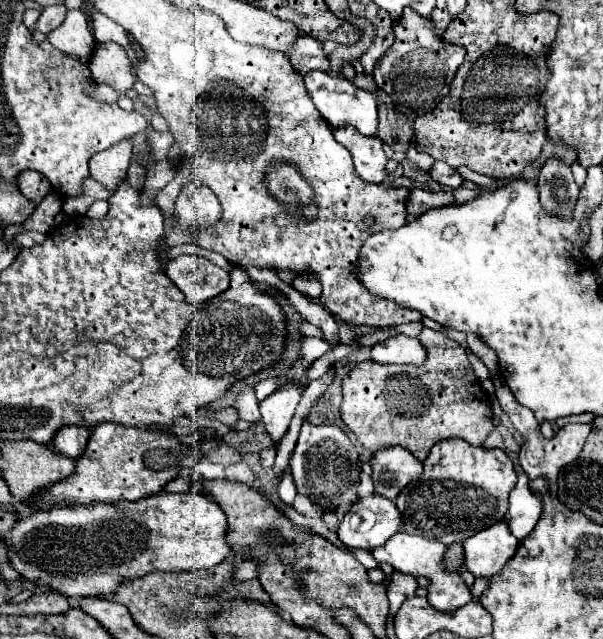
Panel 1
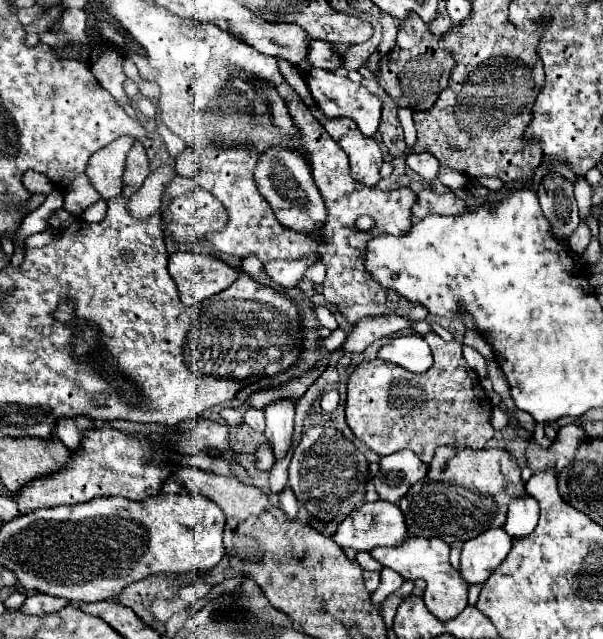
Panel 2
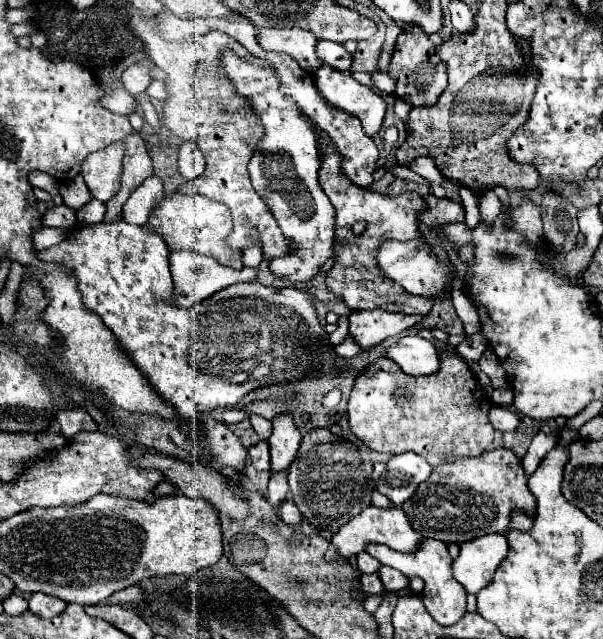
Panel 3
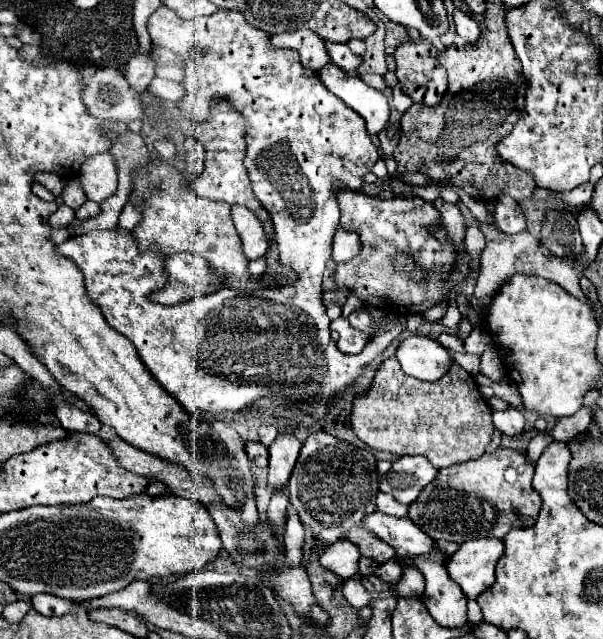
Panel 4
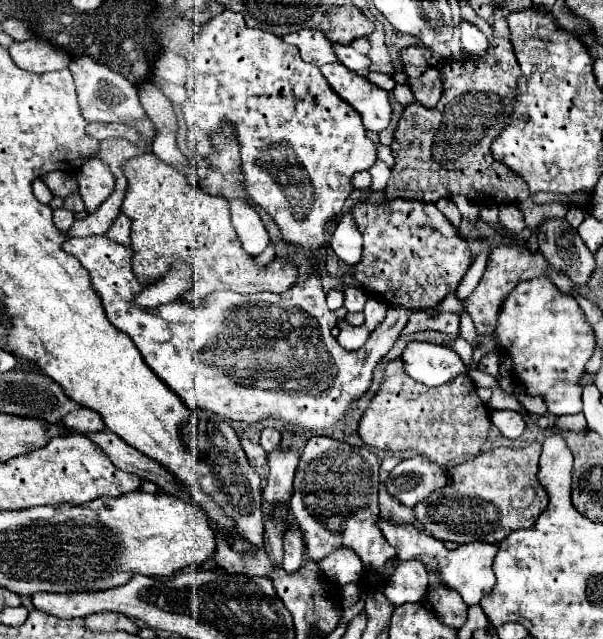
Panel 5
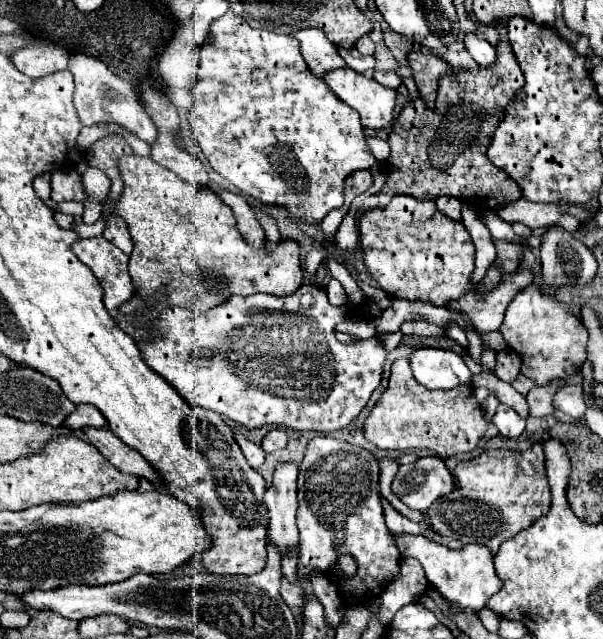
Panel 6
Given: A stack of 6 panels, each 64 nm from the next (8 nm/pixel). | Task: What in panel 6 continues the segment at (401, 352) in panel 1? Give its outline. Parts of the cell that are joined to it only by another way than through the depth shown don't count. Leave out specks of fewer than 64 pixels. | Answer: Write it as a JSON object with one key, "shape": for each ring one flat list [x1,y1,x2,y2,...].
{"shape":[[414,348,408,360,414,378,428,390,454,388,458,384,472,386,472,372,456,352,442,348]]}

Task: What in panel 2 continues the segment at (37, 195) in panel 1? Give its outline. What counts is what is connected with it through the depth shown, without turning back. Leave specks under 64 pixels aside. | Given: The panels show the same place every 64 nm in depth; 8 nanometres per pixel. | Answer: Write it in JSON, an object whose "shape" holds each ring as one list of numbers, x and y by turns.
{"shape":[[28,170,22,176,22,184,30,194,50,194,56,188,44,174,34,172,34,170]]}

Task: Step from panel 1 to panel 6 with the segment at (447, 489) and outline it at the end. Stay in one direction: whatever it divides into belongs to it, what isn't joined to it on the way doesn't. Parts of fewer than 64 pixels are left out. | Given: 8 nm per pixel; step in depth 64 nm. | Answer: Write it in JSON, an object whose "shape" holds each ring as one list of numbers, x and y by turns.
{"shape":[[534,442,526,454,518,450,486,450,478,458,458,462,452,474,456,490,436,500,424,514,428,526,440,536,456,538,462,544,484,544,496,552,504,540,532,526,550,510,550,488,540,442]]}

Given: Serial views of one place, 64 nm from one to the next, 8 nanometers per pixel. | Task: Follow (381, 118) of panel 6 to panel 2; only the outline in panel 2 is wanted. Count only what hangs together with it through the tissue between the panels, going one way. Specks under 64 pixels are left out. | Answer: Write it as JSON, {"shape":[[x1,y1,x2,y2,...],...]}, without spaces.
{"shape":[[314,68,308,72,308,88,312,92,312,100,316,100,316,106,324,112,324,116,328,116,330,120,334,120,336,116,348,116,350,120,356,120,356,126,362,126,364,136,376,134,380,124,382,102,374,94,370,94,362,84,352,82,346,76]]}

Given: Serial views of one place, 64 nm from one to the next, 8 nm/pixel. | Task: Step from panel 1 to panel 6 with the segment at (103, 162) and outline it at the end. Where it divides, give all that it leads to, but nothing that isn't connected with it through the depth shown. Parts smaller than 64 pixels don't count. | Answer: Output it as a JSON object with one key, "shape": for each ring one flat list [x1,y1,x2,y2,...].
{"shape":[[88,166,86,172,82,174,82,184,84,184,84,192,86,192,82,218,86,224,92,224,98,220,98,216,104,208,104,198,108,198,108,194,110,194,110,180,104,170,100,170,96,166]]}

